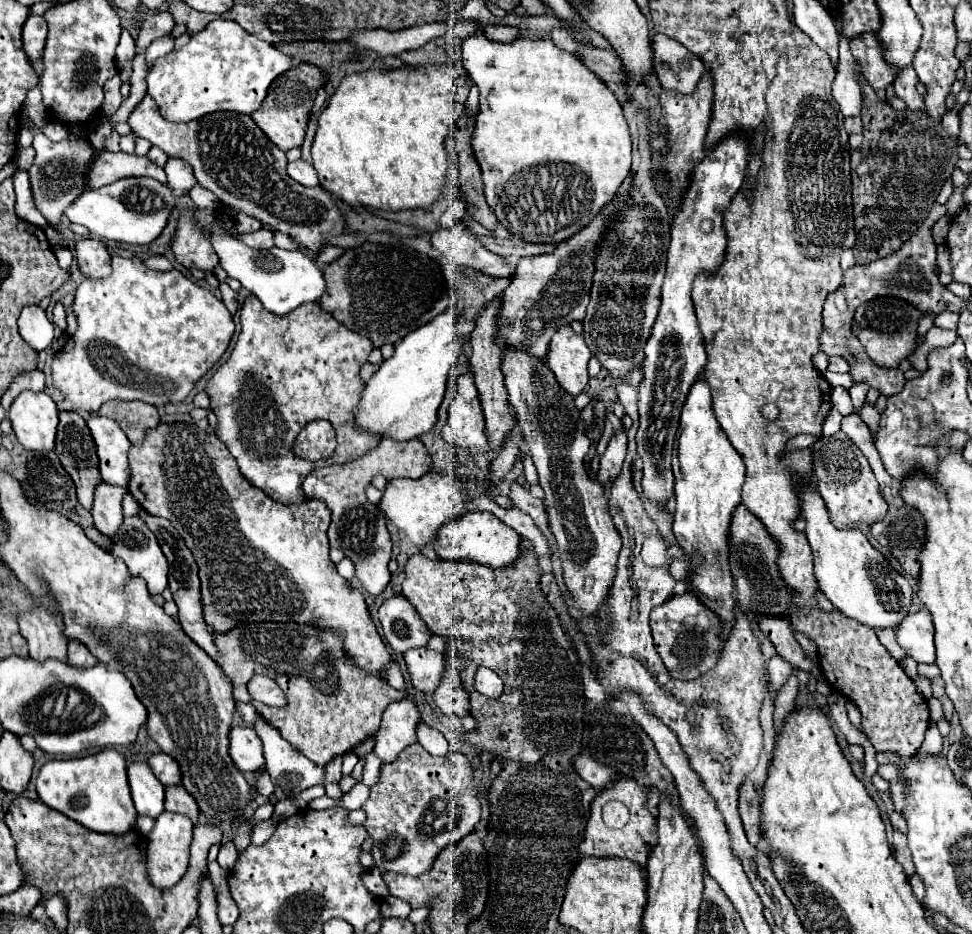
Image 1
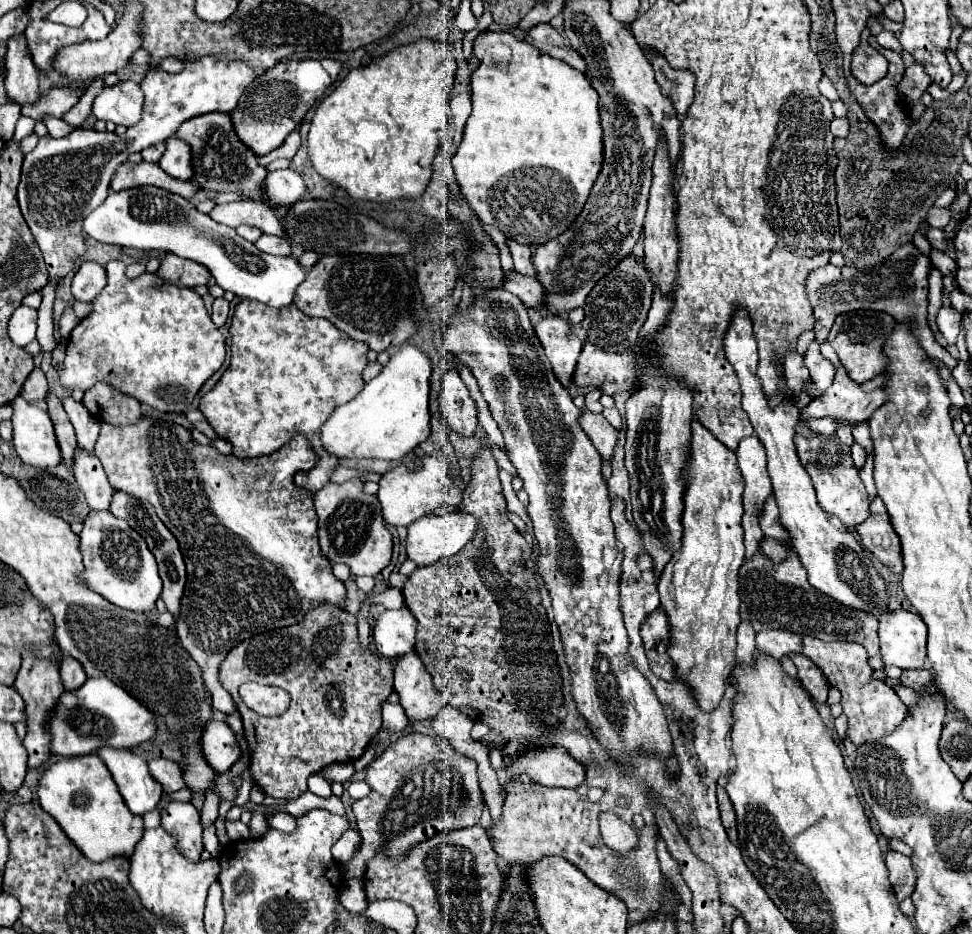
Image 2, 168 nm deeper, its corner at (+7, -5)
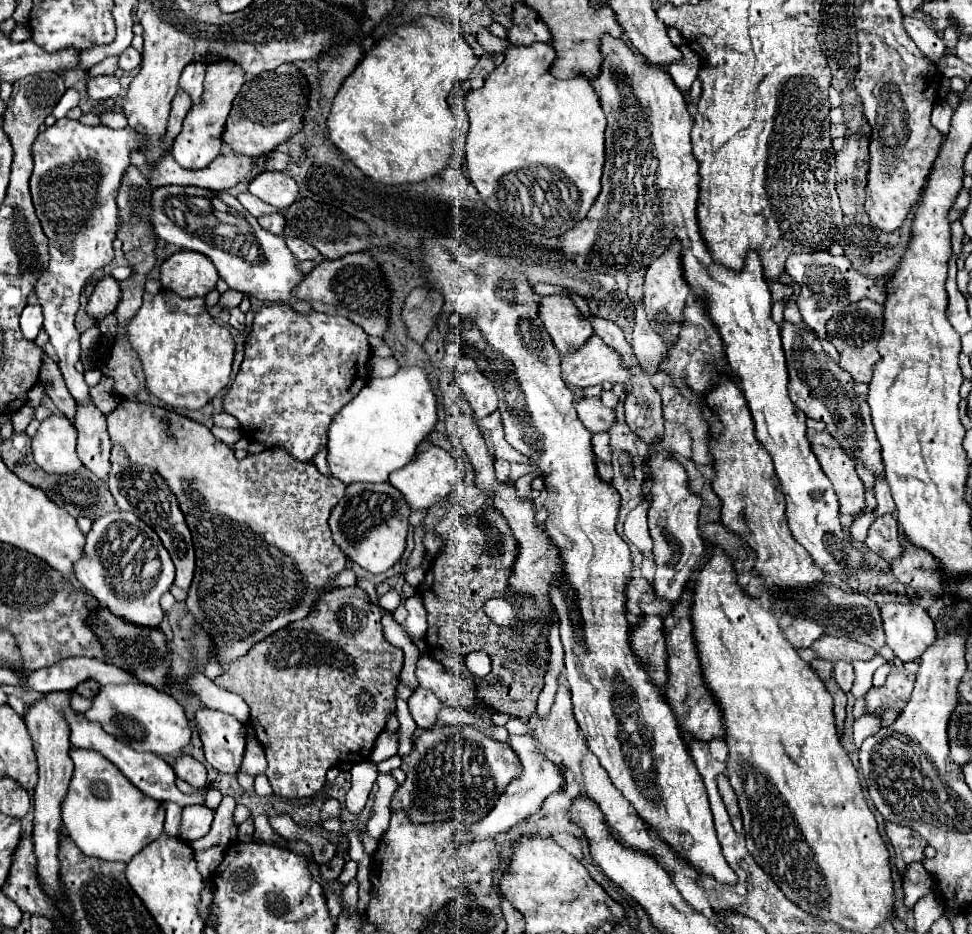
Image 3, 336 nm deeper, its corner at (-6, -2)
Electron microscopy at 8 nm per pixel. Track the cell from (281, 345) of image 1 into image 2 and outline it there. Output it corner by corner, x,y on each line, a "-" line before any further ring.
240,300
232,314
232,360
228,370
216,382
216,386
206,392
200,400
200,412
206,416
208,424
214,432
232,444
232,454
236,458
258,458
268,456
282,448
296,432
306,434
312,446
320,452
320,466
314,466
310,472
298,472
294,476
294,484
306,490
320,490
330,482
334,468
340,464
340,458
332,456
320,440
322,422
330,418
330,414
350,402
362,388
362,370
366,368
366,352
368,346
364,342
356,342
336,330
332,322
326,318
310,318
302,314
294,304
286,308
268,308
254,300

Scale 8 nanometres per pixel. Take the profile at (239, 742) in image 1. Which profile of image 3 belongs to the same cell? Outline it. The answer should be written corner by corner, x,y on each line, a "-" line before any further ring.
199,709
195,713
199,737
203,741
207,761
219,773
235,775
245,755
245,727
233,715
213,709

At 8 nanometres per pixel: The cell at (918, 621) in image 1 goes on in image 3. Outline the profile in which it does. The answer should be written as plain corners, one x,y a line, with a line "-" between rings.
885,603
881,605
881,619
885,641
903,663
917,661
937,639
933,619
919,605

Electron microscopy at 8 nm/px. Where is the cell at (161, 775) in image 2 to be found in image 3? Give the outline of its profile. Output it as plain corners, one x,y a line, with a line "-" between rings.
191,755
177,757
173,769
181,779
185,779
193,787
205,787
207,785
207,771
205,771
203,763
193,759

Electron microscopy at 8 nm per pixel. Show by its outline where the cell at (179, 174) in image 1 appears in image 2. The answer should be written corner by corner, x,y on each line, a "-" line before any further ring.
174,136
170,140
166,140
166,152
158,164
172,178
178,178
184,182
188,182
192,178
190,150
186,150
186,146
182,146
182,142
178,142
178,138
174,138

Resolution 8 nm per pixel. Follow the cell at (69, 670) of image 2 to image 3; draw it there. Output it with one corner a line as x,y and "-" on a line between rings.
87,681
87,683
81,683
75,691
77,691
79,695
87,697
87,699
93,699
93,697
99,693
99,683
95,683
95,681

